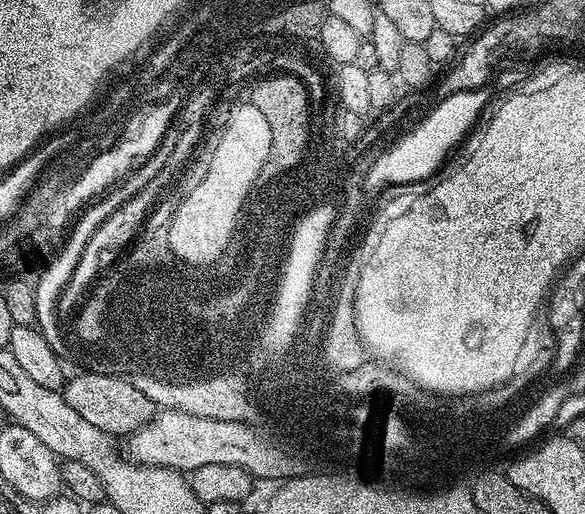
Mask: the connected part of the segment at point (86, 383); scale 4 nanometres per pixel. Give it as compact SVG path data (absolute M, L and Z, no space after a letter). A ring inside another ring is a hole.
M97 373L72 375L64 385L65 401L77 414L82 415L91 426L119 438L133 435L142 428L155 414L154 399L142 392L141 388L130 379Z

